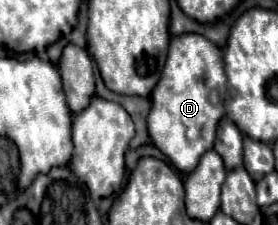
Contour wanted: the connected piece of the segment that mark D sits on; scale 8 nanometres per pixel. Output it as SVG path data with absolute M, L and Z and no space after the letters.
M181 34L171 38L167 64L151 94L147 126L153 144L179 172L187 174L195 170L203 152L213 148L217 122L224 116L225 88L227 76L223 70L223 52L217 44L201 34Z

